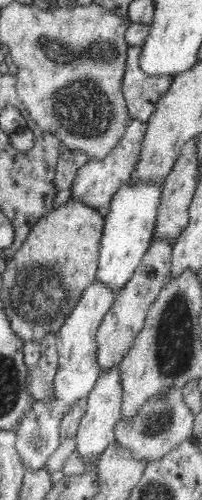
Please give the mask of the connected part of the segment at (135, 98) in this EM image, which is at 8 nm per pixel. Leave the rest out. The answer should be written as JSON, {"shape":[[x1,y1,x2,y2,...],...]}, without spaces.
{"shape":[[128,46,121,92,127,102,130,119,146,122,151,117,157,101,169,91,173,76,149,76,139,66,139,57,141,46]]}

